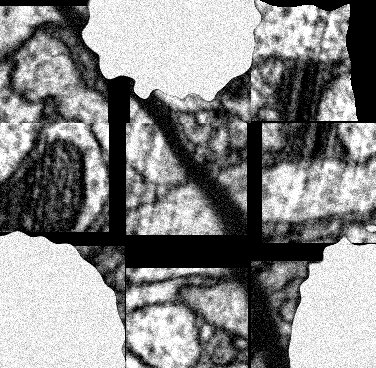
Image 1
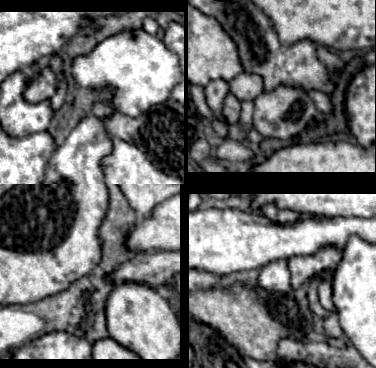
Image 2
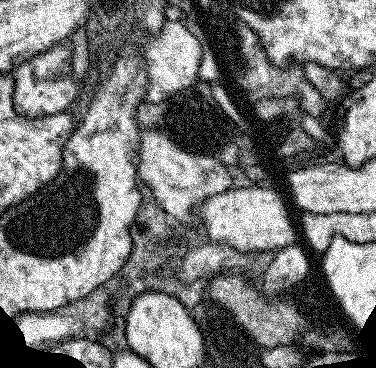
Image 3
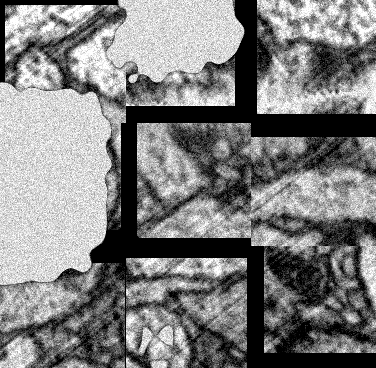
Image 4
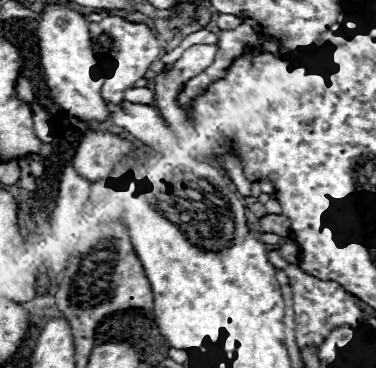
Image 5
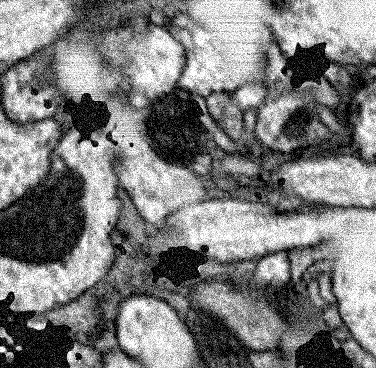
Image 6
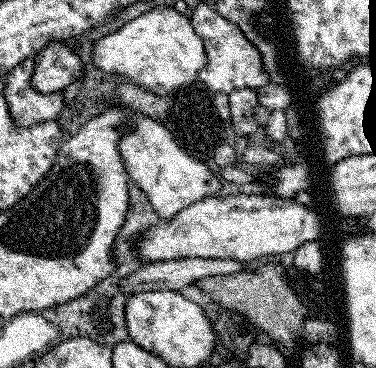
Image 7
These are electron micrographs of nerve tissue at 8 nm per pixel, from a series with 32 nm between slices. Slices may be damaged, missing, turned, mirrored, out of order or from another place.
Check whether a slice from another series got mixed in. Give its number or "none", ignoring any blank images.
5

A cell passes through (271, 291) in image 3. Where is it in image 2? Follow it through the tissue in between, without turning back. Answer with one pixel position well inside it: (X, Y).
(276, 276)

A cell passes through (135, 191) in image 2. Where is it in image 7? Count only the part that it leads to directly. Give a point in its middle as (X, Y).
(176, 181)

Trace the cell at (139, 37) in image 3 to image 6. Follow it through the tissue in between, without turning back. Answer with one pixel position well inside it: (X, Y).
(137, 21)

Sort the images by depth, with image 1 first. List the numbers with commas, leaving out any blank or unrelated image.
1, 4, 7, 2, 6, 3

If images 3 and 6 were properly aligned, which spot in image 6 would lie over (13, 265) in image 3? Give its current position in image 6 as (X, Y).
(2, 270)

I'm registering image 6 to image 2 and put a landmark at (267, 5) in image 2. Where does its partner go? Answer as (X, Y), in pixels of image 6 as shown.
(269, 18)

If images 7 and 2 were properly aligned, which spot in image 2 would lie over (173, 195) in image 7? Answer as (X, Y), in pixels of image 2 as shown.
(144, 190)

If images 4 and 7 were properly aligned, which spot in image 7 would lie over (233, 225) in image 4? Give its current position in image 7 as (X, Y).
(241, 227)

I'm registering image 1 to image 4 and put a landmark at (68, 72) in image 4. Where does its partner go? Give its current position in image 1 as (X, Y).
(78, 59)

